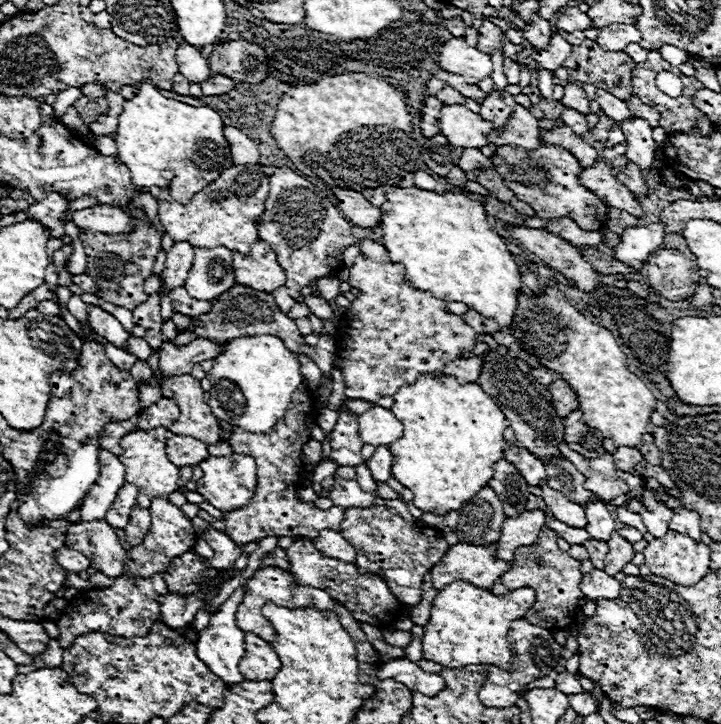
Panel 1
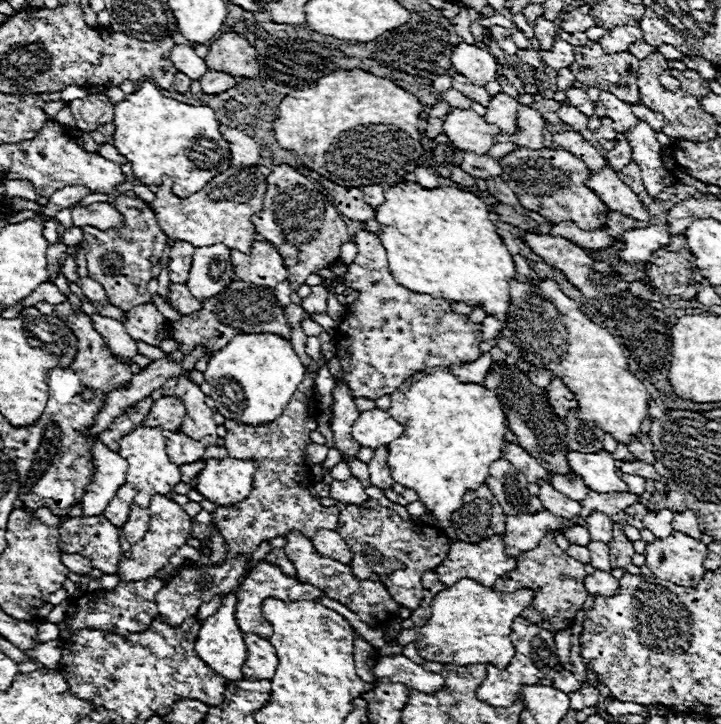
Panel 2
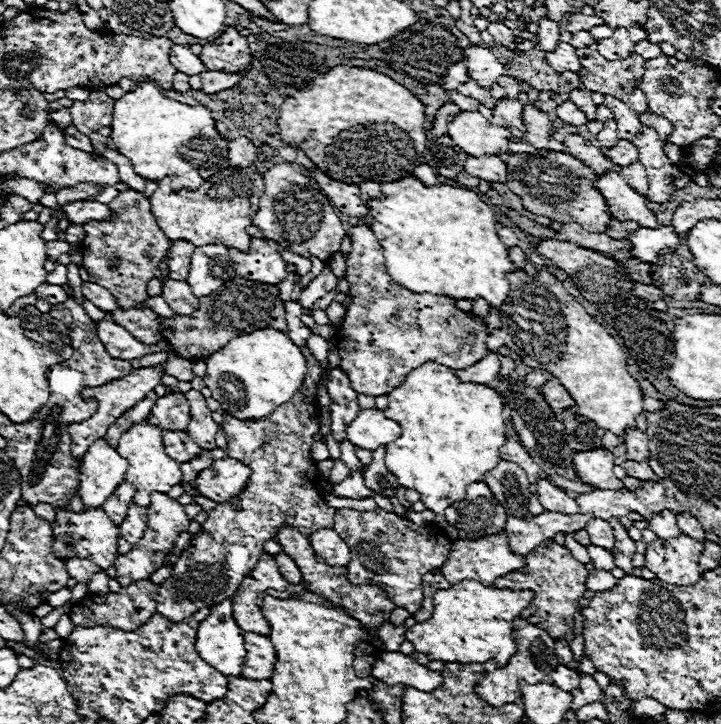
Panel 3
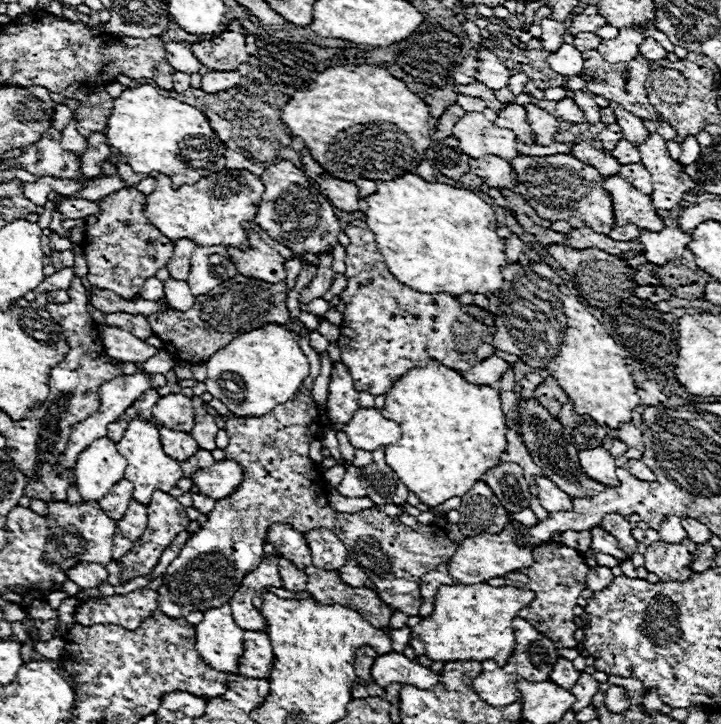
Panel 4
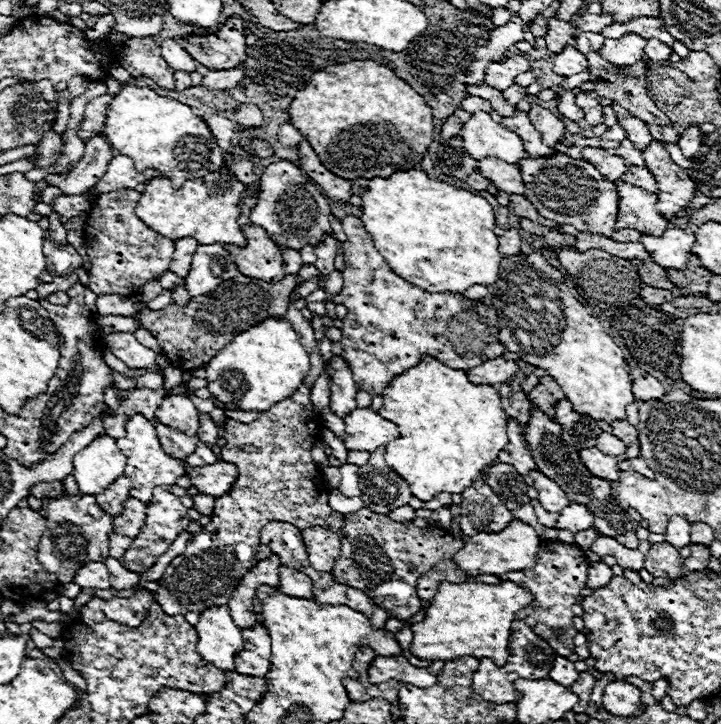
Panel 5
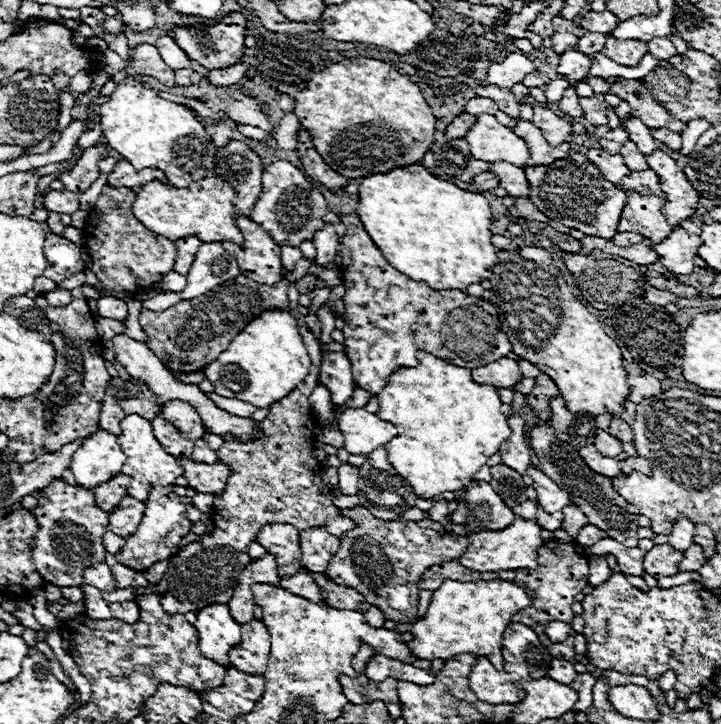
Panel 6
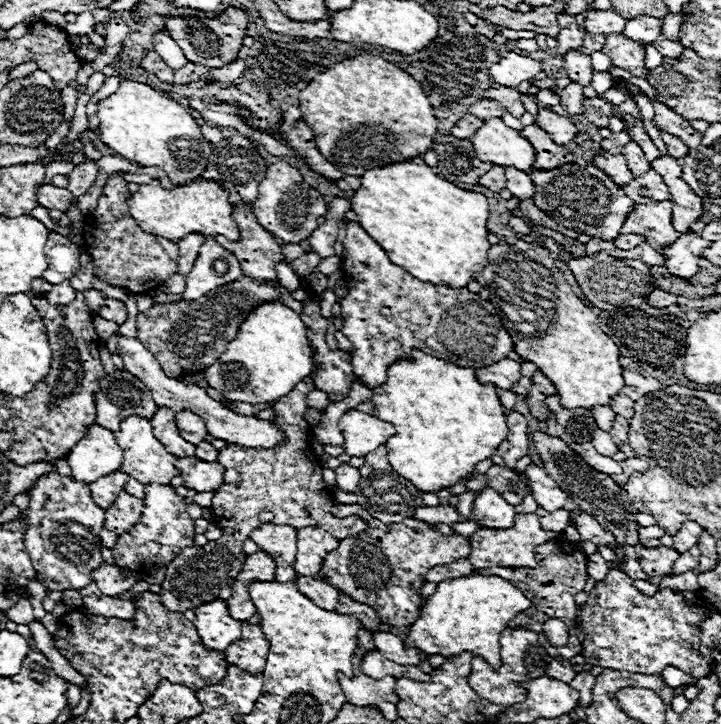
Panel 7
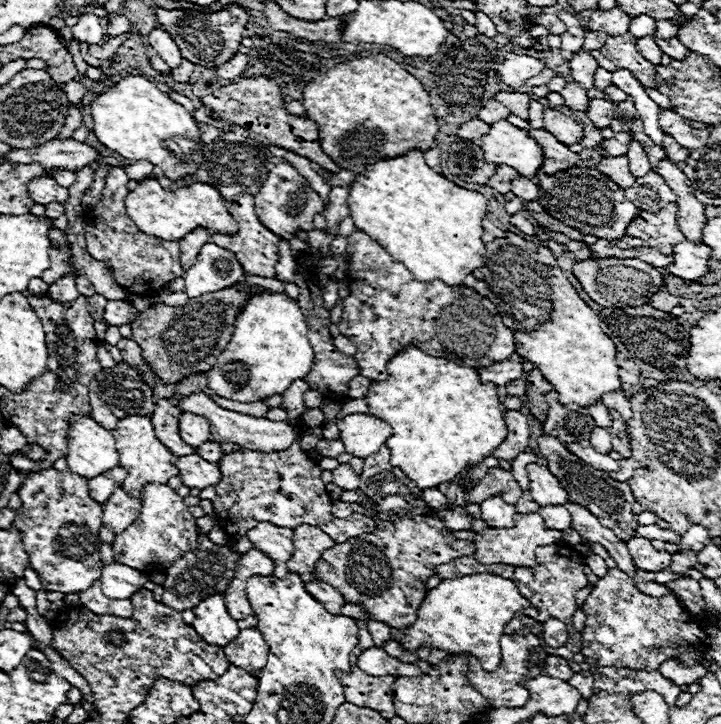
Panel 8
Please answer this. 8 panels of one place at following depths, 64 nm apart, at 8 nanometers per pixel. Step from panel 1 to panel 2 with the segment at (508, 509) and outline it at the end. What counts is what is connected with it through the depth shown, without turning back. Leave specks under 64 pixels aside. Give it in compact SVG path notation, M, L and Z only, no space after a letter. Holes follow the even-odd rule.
M496 460L496 464L492 464L486 484L496 494L496 500L500 500L506 516L518 516L528 512L530 492L526 488L526 476L508 460Z

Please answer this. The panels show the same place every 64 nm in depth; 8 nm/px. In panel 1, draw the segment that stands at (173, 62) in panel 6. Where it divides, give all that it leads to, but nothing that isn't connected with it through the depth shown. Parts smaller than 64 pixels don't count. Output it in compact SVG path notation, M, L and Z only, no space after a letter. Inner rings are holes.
M180 44L176 50L176 62L178 62L178 70L180 74L184 74L190 82L204 82L210 76L210 68L206 58L202 58L200 50L196 50L194 46L188 44Z

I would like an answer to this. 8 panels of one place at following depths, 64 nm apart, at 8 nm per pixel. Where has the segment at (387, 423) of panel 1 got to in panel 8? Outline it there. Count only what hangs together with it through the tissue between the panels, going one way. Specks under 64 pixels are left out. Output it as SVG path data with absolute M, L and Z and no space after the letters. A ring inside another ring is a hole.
M350 414L338 420L338 430L346 452L358 458L378 452L388 436L392 436L390 424L370 414Z

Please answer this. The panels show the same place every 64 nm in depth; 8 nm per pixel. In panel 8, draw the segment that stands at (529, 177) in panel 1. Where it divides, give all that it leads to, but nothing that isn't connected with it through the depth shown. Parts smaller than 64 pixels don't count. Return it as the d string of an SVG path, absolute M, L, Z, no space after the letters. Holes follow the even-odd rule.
M570 168L568 172L558 172L556 176L540 176L538 180L538 202L544 206L544 210L582 234L598 236L604 240L620 240L626 236L628 224L640 214L640 210L624 198L624 190L618 184L594 168Z

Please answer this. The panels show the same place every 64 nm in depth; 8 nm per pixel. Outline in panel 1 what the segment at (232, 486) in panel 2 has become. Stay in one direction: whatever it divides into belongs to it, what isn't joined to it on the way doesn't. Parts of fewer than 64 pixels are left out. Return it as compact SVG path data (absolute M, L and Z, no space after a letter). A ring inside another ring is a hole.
M230 454L226 458L214 458L210 456L208 460L204 460L200 464L204 476L198 480L198 488L196 492L204 496L206 502L210 502L212 506L216 506L218 510L236 510L244 504L248 504L248 500L254 496L256 490L256 462L252 460L252 456L240 456L240 454Z

